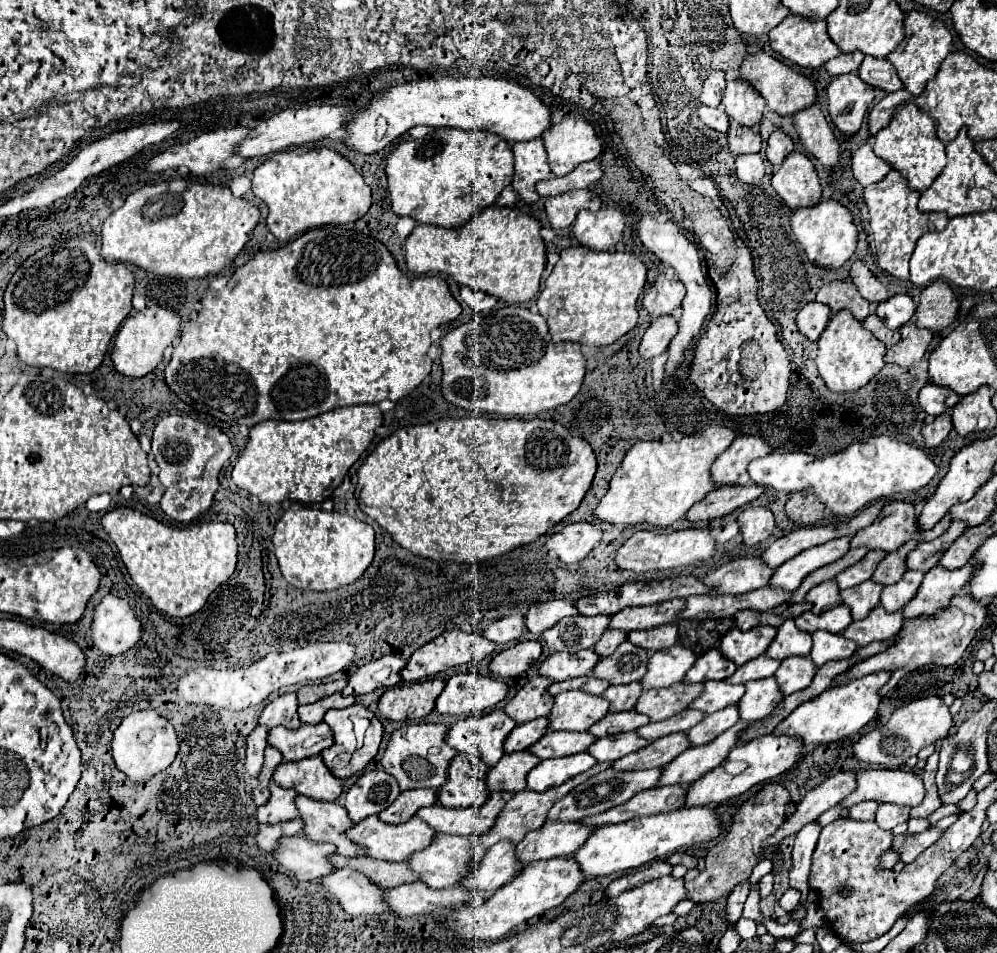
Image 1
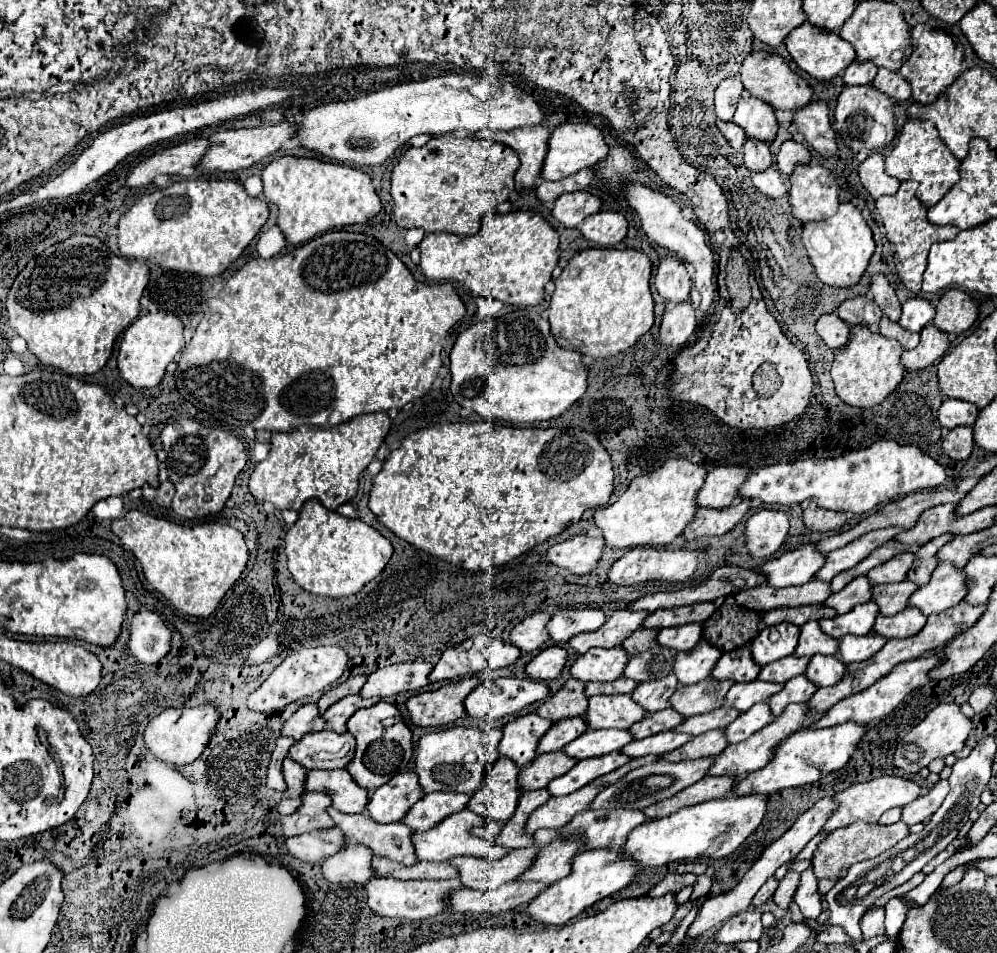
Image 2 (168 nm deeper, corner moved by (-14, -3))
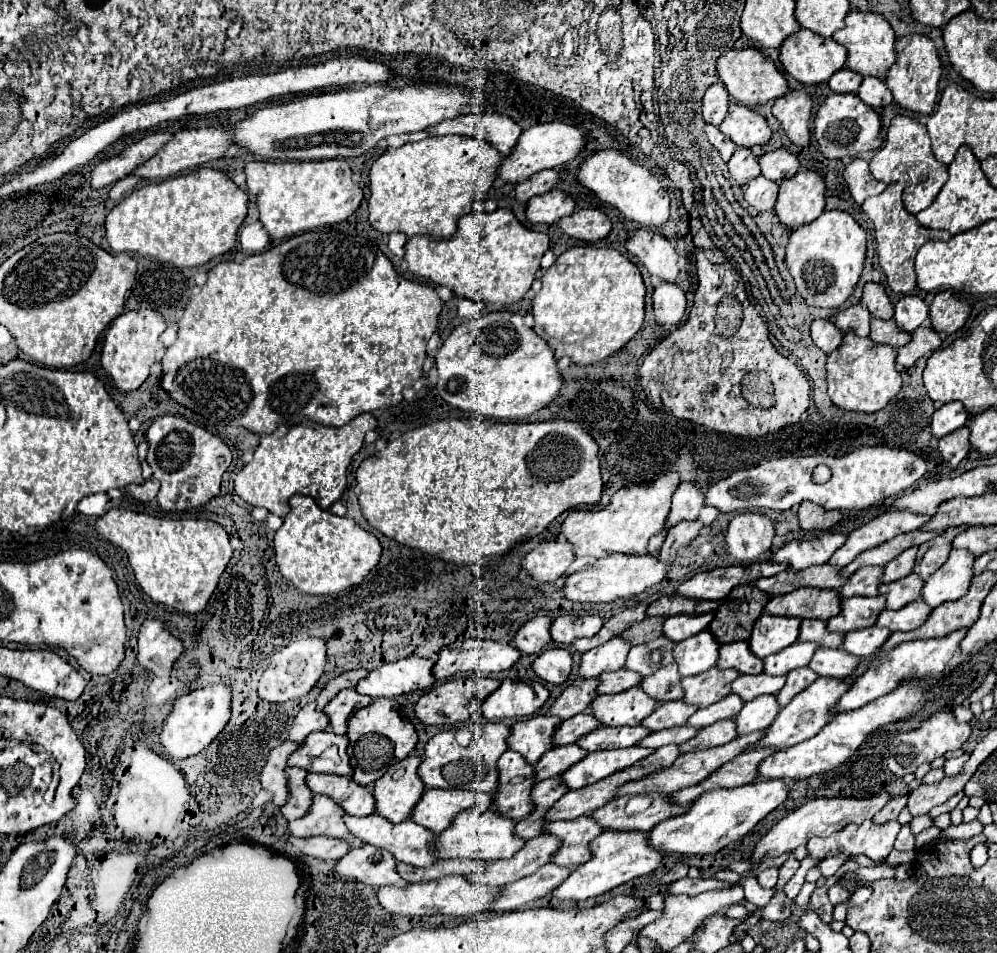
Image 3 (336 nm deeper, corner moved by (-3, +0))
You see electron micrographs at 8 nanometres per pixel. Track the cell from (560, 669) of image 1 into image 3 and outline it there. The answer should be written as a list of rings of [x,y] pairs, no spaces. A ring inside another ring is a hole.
[[[616,636],[606,644],[584,652],[580,658],[578,674],[582,678],[598,678],[602,672],[620,670],[626,662],[628,650],[630,650],[630,644],[624,642],[620,636]]]

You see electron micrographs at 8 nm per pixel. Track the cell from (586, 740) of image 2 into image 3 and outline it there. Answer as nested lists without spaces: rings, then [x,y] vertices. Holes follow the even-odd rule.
[[[600,726],[590,734],[584,734],[576,740],[576,744],[586,752],[596,750],[612,750],[612,748],[628,748],[640,742],[640,738],[648,736],[650,732],[644,726],[628,726],[628,728],[608,728]]]

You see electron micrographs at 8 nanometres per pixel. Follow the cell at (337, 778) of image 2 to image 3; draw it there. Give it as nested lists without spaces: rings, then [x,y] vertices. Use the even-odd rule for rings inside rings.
[[[310,772],[306,776],[306,784],[314,794],[326,794],[336,800],[336,804],[352,816],[368,816],[374,812],[372,792],[364,786],[356,786],[348,776]]]

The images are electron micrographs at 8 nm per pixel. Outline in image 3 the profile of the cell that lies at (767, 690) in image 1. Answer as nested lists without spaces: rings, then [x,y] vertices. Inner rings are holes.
[[[796,668],[796,670],[788,672],[784,688],[776,694],[778,706],[784,708],[798,692],[802,692],[804,688],[808,688],[816,678],[818,678],[818,674],[814,670],[810,670],[810,668]]]

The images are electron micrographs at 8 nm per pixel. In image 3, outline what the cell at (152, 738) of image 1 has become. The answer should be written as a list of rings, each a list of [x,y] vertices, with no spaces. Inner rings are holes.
[[[214,684],[214,686],[192,690],[174,702],[158,734],[158,742],[166,750],[166,754],[174,760],[194,756],[200,750],[204,750],[216,738],[216,734],[226,726],[228,714],[230,714],[230,688],[228,686]]]

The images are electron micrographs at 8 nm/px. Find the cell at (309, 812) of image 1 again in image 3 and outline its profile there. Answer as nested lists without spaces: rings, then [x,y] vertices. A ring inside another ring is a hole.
[[[346,814],[344,816],[344,824],[362,842],[372,844],[372,846],[382,848],[382,850],[388,850],[398,862],[406,862],[406,864],[412,864],[412,866],[430,866],[434,860],[438,860],[432,854],[432,850],[430,850],[430,844],[434,840],[434,834],[430,830],[418,826],[412,820],[404,820],[404,822],[398,822],[398,824],[390,824],[386,818],[380,818],[378,814],[370,814],[370,816],[364,816],[364,818],[348,816]]]

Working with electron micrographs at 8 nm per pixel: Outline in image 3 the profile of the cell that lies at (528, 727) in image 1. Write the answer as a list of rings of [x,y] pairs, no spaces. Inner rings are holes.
[[[576,714],[576,716],[564,720],[558,726],[558,730],[552,736],[552,742],[554,742],[554,746],[574,744],[576,738],[580,738],[580,736],[596,730],[598,726],[600,726],[600,722],[596,722],[594,716],[590,716],[590,714]]]

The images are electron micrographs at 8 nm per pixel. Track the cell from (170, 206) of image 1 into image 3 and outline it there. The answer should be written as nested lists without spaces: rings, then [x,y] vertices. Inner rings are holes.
[[[200,168],[194,174],[174,176],[134,190],[128,198],[116,204],[106,216],[106,238],[114,252],[156,258],[160,262],[178,268],[198,268],[206,264],[210,258],[220,256],[234,246],[238,228],[246,218],[246,214],[248,214],[248,194],[240,190],[224,172],[214,168]]]

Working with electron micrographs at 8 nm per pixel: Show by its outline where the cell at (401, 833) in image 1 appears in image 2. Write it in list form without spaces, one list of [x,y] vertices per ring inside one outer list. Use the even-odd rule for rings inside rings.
[[[463,809],[451,817],[447,817],[445,821],[441,821],[437,827],[425,831],[425,833],[415,833],[413,837],[413,845],[415,845],[415,855],[419,861],[447,861],[459,855],[469,855],[469,857],[485,857],[485,859],[499,859],[507,855],[507,847],[501,847],[495,843],[497,833],[501,833],[503,823],[491,821],[487,817],[481,817],[469,809]],[[475,827],[489,827],[491,835],[489,837],[477,837],[471,833],[471,829]]]

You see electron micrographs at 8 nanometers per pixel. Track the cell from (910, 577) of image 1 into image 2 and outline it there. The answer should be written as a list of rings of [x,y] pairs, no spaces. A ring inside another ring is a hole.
[[[941,563],[931,581],[911,595],[909,605],[917,607],[923,615],[945,611],[967,597],[967,575],[961,567]]]

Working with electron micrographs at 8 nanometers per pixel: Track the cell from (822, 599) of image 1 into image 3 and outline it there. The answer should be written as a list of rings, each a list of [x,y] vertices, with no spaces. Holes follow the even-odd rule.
[[[866,566],[856,570],[848,582],[838,590],[840,598],[852,598],[852,596],[876,596],[878,594],[878,584],[880,584],[880,566]]]

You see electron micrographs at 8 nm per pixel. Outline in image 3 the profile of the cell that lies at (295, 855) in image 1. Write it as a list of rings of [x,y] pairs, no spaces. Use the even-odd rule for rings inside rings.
[[[364,844],[360,848],[350,848],[348,854],[336,862],[334,872],[340,876],[358,880],[362,884],[370,884],[374,888],[380,888],[386,884],[406,886],[408,882],[396,874],[394,864],[396,860],[392,860],[392,854],[376,846]]]

